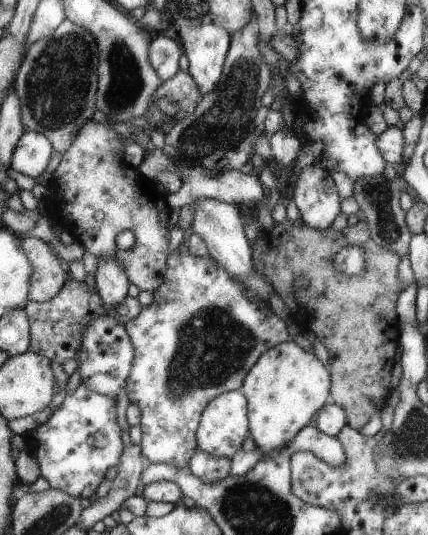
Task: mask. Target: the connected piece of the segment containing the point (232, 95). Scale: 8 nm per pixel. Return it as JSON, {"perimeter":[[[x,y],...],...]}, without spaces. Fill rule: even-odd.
{"perimeter":[[[254,17],[246,28],[232,34],[231,51],[227,53],[219,87],[201,97],[194,113],[178,120],[165,135],[162,151],[172,159],[178,173],[192,167],[214,172],[242,170],[251,161],[257,140],[254,119],[272,78],[272,71],[258,49],[259,33],[258,18]]]}

